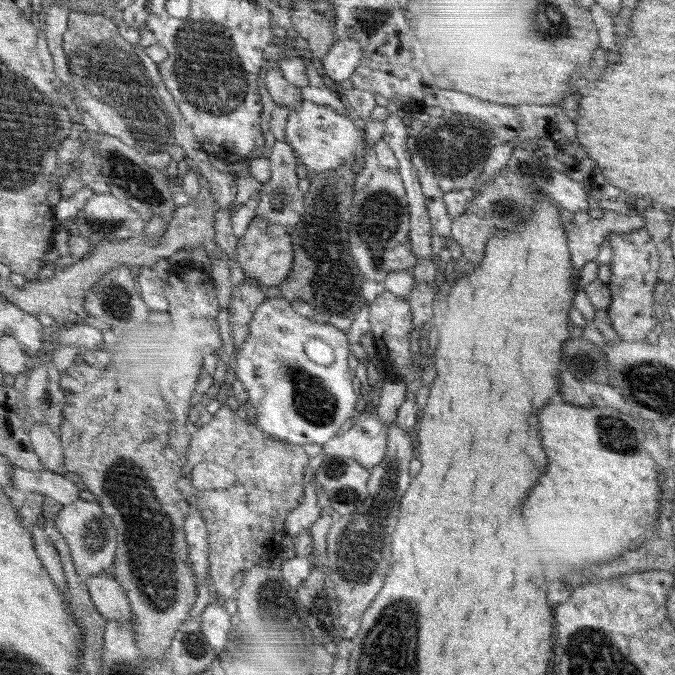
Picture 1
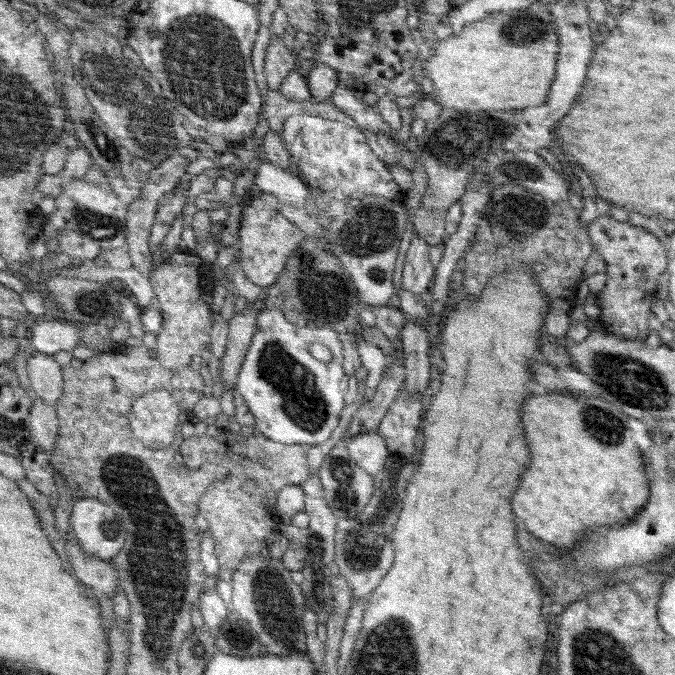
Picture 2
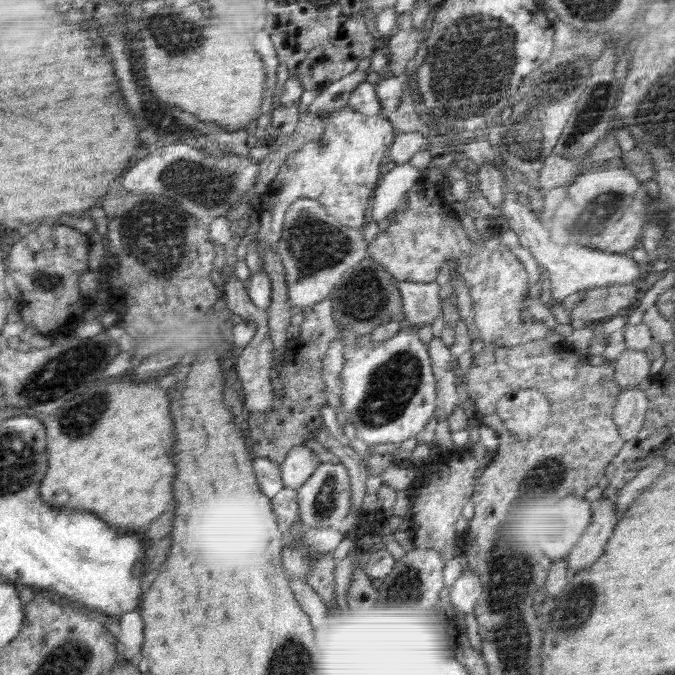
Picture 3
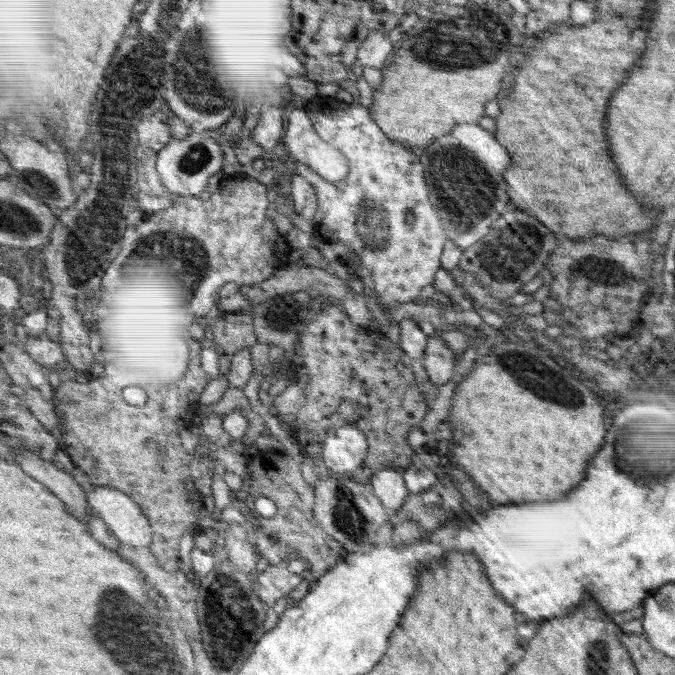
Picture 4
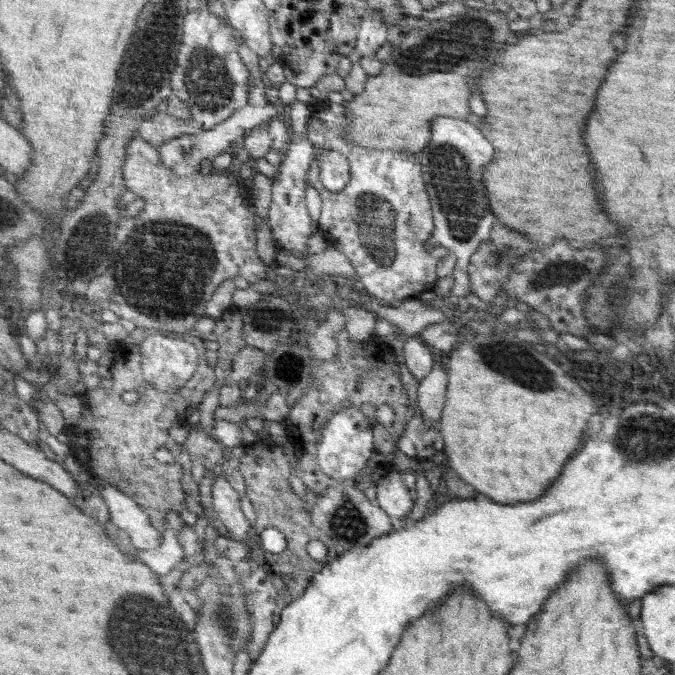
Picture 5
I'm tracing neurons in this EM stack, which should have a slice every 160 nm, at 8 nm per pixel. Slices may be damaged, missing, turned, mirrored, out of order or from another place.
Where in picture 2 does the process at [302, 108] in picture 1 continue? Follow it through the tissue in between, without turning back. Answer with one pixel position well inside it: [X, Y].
[335, 161]

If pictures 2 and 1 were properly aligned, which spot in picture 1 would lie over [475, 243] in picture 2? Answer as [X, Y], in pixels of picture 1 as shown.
[475, 243]

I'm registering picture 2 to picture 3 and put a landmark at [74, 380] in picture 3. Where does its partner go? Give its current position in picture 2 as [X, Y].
[600, 380]

